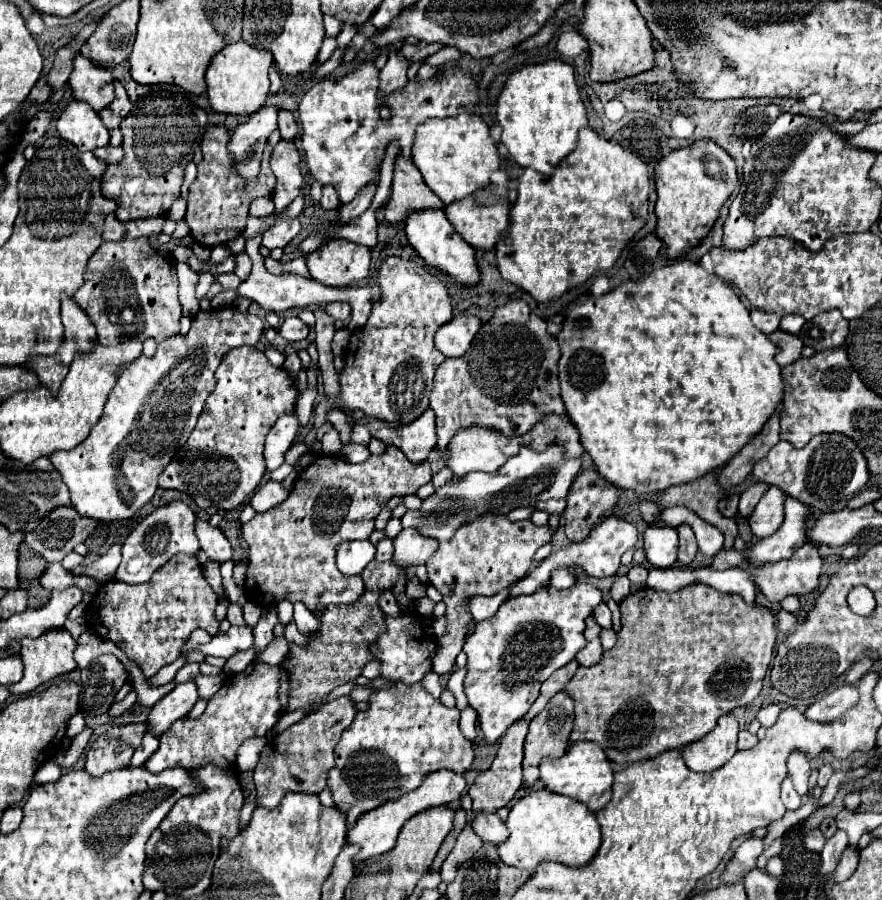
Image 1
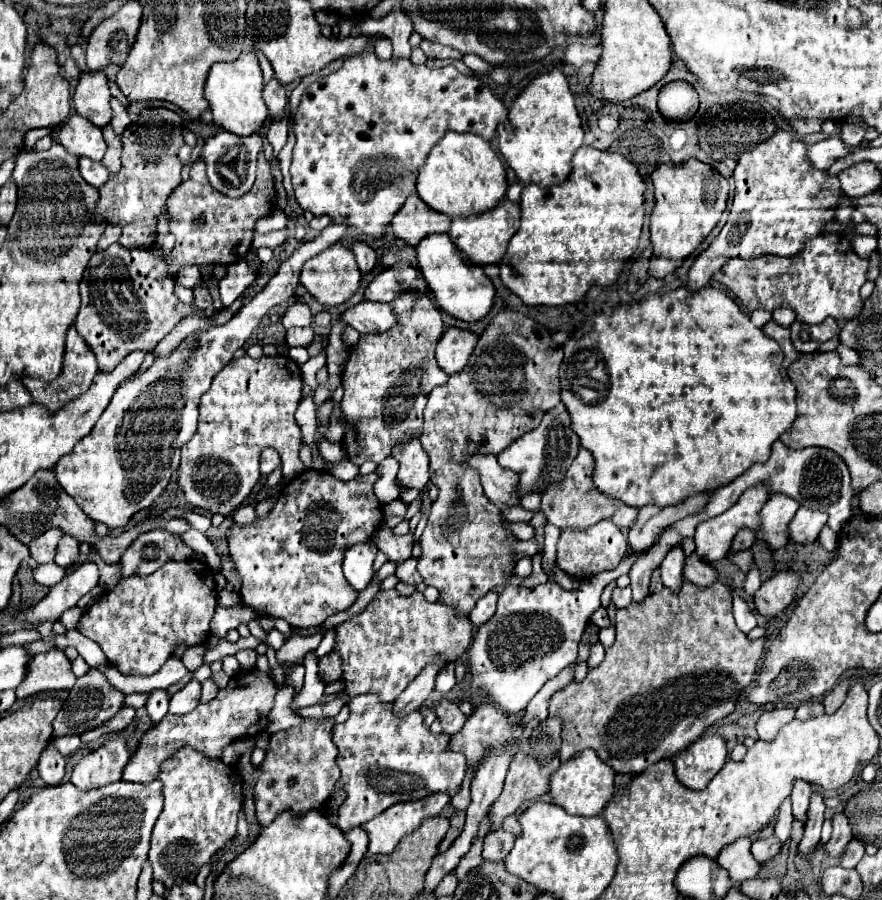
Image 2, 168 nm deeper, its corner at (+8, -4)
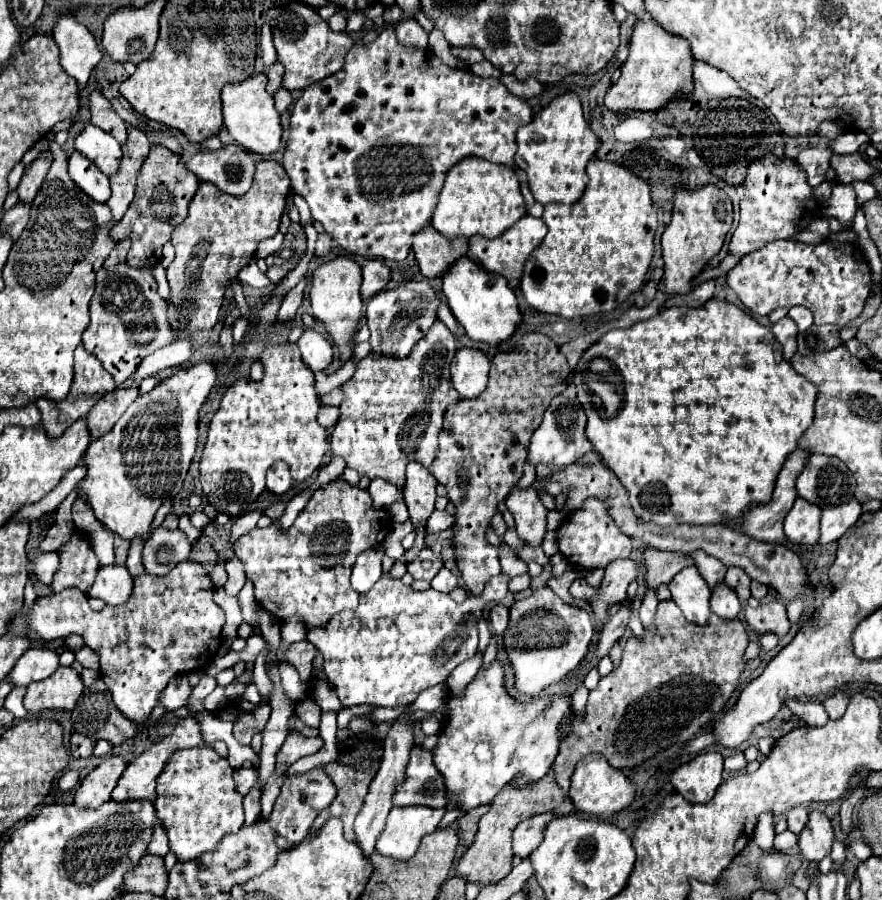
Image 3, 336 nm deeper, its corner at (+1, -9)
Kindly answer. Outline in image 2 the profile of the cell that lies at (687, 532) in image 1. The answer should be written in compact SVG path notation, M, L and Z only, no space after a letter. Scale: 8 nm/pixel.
M696 552L686 558L686 570L684 570L686 580L696 584L698 588L708 588L708 584L714 584L718 580L718 570L710 566L704 560L698 560Z

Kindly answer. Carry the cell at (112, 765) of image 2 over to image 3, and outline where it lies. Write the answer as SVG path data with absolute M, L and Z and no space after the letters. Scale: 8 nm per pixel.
M105 757L99 767L95 767L87 777L81 779L75 791L75 805L83 809L95 809L107 803L125 767L127 761L123 757Z

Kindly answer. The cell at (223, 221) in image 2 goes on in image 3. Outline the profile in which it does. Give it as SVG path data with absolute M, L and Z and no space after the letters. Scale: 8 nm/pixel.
M273 159L257 163L253 187L241 197L219 193L215 185L201 181L189 203L187 217L183 223L175 225L171 233L177 257L167 267L167 281L171 287L169 321L179 329L179 337L197 329L211 329L217 323L227 281L237 277L237 273L255 259L259 241L279 231L289 189L291 185L285 169Z

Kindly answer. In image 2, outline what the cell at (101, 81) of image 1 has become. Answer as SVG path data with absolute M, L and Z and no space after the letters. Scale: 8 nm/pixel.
M86 72L80 76L80 82L74 92L74 108L80 116L92 124L104 128L112 120L110 108L110 88L102 72Z

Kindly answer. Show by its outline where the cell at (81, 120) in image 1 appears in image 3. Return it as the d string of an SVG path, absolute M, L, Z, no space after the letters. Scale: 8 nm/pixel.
M87 125L75 139L75 149L91 159L105 175L111 175L119 167L121 145L103 129Z

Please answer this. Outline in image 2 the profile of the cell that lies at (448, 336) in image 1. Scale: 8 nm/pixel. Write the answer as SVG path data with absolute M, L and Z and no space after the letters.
M448 328L444 332L440 344L436 346L436 360L438 360L440 368L448 376L462 372L466 368L468 356L472 354L472 348L476 346L476 340L478 340L478 336L468 330Z

